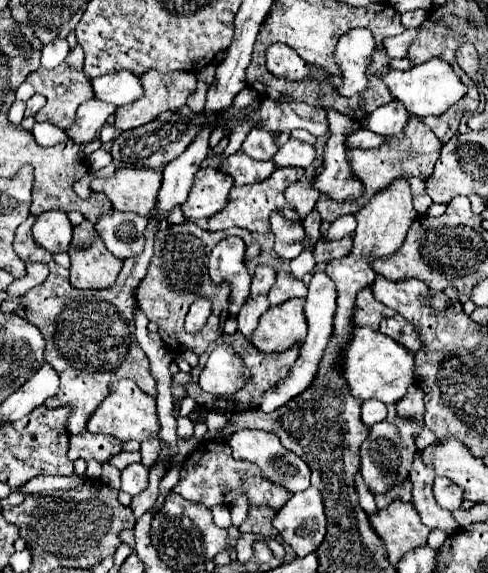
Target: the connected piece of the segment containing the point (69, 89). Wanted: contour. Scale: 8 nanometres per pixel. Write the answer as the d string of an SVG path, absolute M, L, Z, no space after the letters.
M77 45L75 49L69 51L67 59L63 65L59 65L59 69L43 69L39 67L37 71L33 71L27 81L33 85L35 93L43 95L47 99L45 107L35 115L35 121L49 121L61 129L67 129L73 121L75 121L75 111L77 107L91 99L91 81L89 77L83 73L83 49Z

